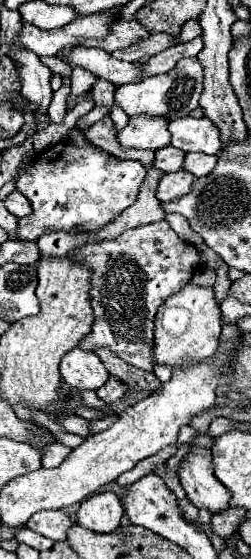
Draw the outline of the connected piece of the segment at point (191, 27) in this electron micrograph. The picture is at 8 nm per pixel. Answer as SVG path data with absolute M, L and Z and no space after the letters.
M187 21L187 25L185 25L185 33L183 33L183 31L179 33L177 43L191 41L191 39L195 39L197 35L201 35L201 25L199 25L199 21Z

